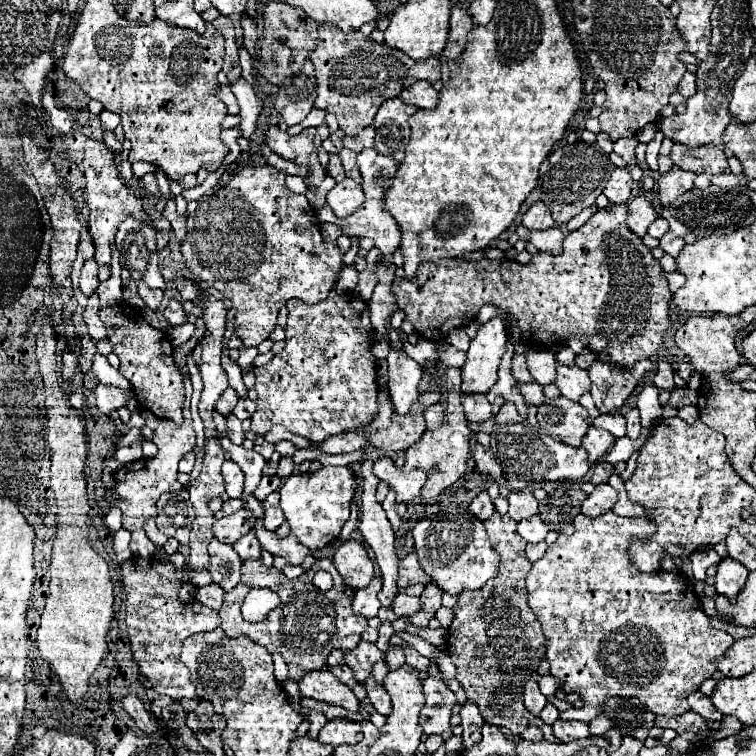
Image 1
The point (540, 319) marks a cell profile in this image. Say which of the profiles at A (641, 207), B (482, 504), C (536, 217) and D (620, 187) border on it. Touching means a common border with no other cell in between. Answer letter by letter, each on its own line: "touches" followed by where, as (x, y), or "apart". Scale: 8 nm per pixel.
A: touches (628, 226)
B: apart
C: apart
D: touches (619, 204)

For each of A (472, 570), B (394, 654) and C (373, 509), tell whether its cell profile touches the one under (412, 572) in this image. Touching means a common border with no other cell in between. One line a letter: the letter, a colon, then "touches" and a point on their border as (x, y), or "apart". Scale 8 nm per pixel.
A: touches (422, 566)
B: apart
C: touches (397, 575)

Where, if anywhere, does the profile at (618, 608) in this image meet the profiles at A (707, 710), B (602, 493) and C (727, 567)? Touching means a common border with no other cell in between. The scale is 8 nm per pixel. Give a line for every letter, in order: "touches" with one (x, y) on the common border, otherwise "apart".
A: touches (688, 696)
B: touches (594, 517)
C: apart

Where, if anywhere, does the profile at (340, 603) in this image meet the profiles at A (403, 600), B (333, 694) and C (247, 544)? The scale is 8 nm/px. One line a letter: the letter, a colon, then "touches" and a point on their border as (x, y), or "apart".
A: apart
B: touches (312, 671)
C: touches (251, 558)

